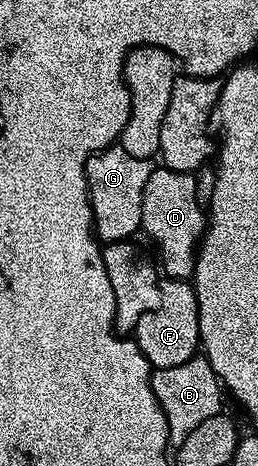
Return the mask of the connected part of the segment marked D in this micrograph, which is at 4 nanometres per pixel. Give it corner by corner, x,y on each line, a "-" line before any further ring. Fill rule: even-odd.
163,165
153,166
150,177
146,180
146,189
142,189
142,221
140,226
143,234
152,238
156,246
156,255
160,258
158,267
169,279
191,280
196,274
196,252
200,246
200,240
206,226
206,211
200,207
198,192
198,179
195,174
187,171
172,171

